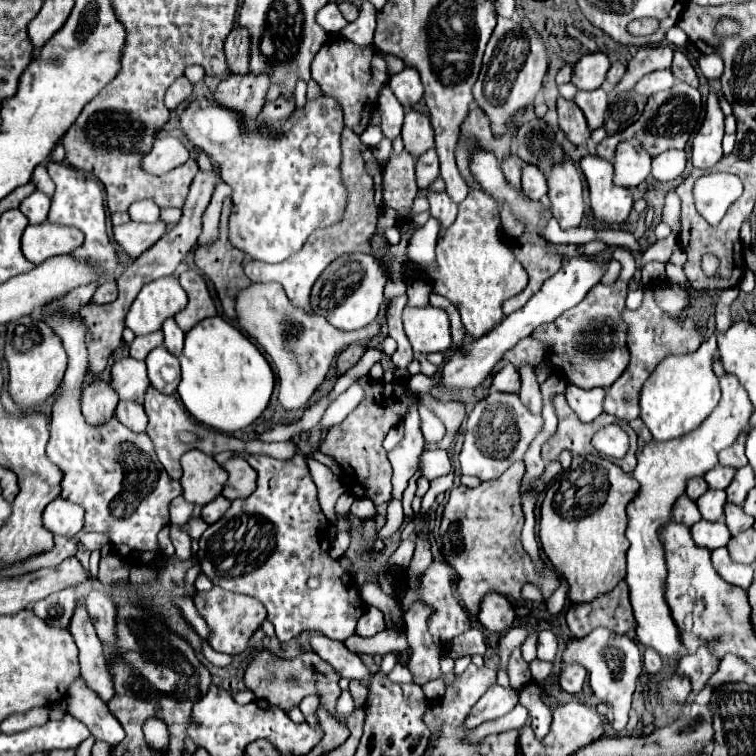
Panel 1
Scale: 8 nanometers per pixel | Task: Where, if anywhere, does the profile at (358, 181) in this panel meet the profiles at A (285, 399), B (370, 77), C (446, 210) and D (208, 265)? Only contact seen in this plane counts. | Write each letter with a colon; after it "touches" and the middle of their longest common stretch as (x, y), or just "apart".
A: touches (286, 295)
B: touches (352, 130)
C: apart
D: touches (245, 271)

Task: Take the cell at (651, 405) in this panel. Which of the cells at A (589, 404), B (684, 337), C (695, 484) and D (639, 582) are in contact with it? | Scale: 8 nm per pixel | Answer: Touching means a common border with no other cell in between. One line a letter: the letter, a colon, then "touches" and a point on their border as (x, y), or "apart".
A: apart
B: touches (659, 363)
C: apart
D: touches (700, 424)

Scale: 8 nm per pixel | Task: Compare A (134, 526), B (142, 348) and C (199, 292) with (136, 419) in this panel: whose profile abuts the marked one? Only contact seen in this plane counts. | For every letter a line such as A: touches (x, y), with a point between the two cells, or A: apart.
A: touches (126, 425)
B: apart
C: apart

